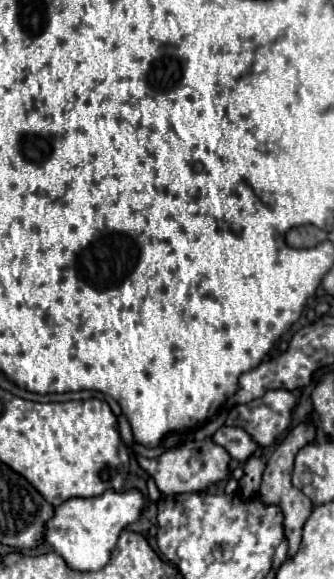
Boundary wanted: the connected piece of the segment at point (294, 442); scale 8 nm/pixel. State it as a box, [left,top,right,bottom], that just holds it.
[260,424,316,556]

